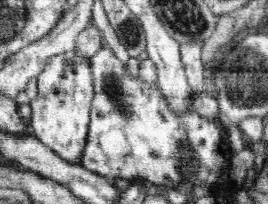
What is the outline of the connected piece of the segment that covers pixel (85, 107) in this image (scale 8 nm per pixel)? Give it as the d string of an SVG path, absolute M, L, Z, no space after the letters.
M74 49L53 55L47 59L41 73L37 75L37 87L38 95L30 103L32 117L28 125L31 133L49 149L57 152L61 159L81 165L79 161L83 157L83 149L87 141L94 96L94 83L89 61L81 59Z

